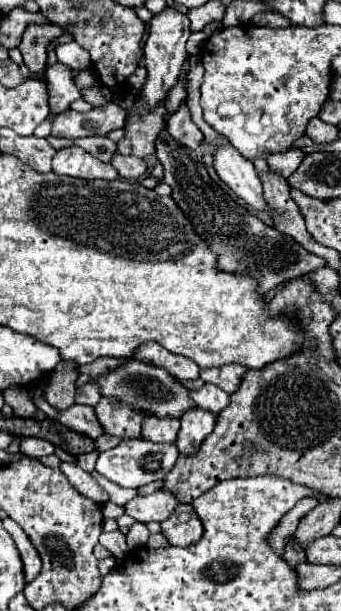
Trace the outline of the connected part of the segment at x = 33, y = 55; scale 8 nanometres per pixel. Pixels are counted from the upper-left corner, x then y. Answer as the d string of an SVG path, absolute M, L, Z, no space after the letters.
M51 24L51 26L29 26L23 34L23 40L19 44L19 50L23 54L23 62L31 70L31 74L37 76L37 80L43 84L47 84L47 78L45 78L45 66L47 66L45 46L47 46L47 42L59 38L65 32L67 32L65 26Z

